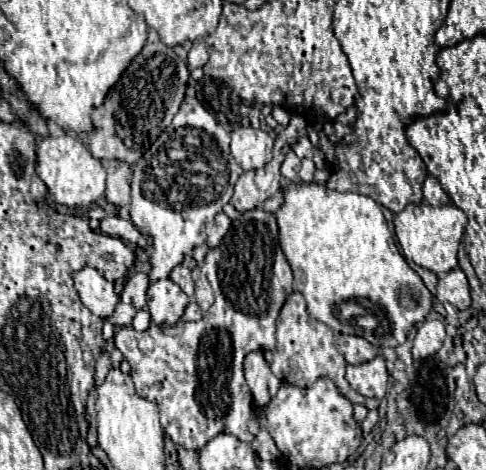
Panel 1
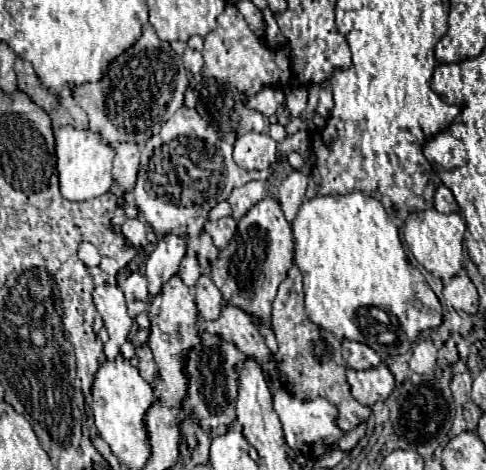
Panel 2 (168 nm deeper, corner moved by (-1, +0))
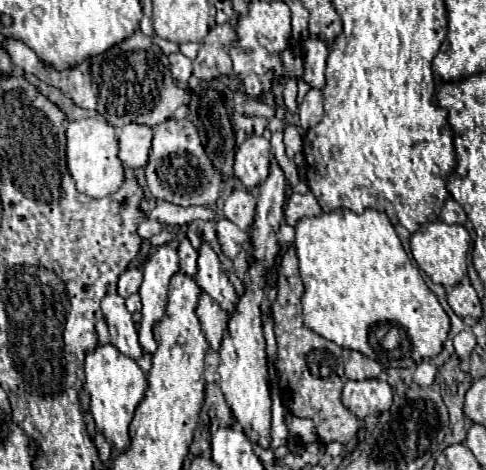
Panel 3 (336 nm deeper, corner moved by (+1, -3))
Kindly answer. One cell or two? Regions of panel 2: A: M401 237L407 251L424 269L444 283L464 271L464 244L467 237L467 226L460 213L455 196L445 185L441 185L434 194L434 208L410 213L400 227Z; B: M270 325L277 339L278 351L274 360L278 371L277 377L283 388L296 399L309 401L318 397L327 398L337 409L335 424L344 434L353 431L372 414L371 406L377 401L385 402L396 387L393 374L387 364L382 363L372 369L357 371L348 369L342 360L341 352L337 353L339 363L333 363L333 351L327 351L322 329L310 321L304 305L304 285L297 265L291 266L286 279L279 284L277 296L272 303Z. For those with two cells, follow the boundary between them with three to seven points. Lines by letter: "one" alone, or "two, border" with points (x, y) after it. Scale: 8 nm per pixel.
A: two, border (433, 208), (445, 213), (459, 212)
B: two, border (348, 369), (345, 372), (345, 380), (350, 394), (358, 402), (365, 404), (369, 408)

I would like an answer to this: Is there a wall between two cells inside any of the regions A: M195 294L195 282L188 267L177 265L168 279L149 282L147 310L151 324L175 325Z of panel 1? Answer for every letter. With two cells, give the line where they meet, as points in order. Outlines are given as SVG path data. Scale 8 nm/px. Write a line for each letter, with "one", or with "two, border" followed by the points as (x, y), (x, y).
A: two, border (169, 277), (179, 288), (189, 298)

